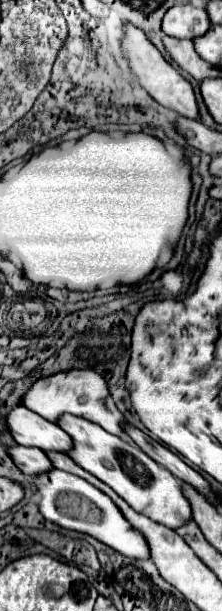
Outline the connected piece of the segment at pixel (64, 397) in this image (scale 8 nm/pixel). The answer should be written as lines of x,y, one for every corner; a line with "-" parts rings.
70,369
70,371
50,375
50,377
36,379
34,385
24,393
22,405
26,405
30,411
42,415
48,421
56,421
58,415
70,413
70,415
88,419
88,421
104,427
108,433
126,437
126,433
120,427
120,423
124,421
124,415
116,409
110,393
108,393
108,385
106,385
104,377
92,369

